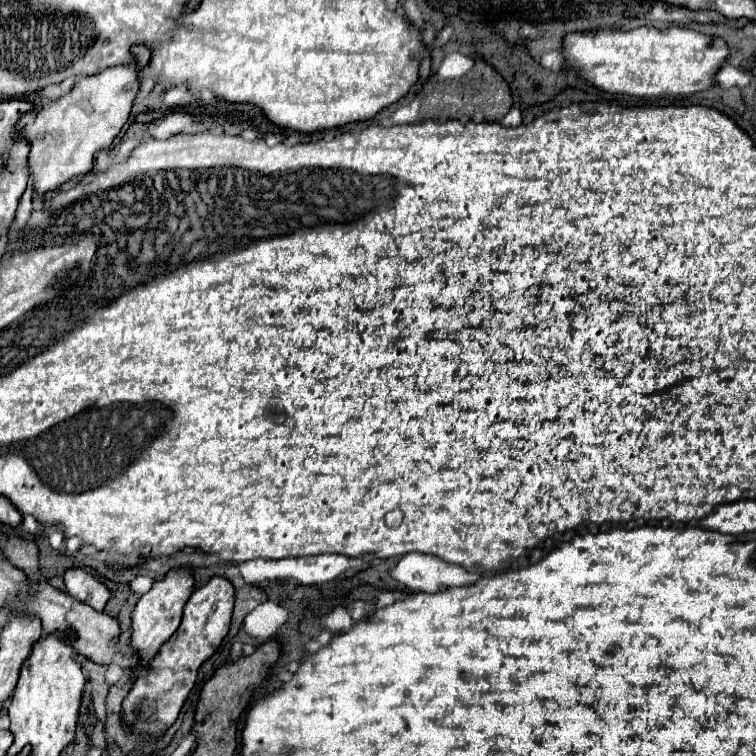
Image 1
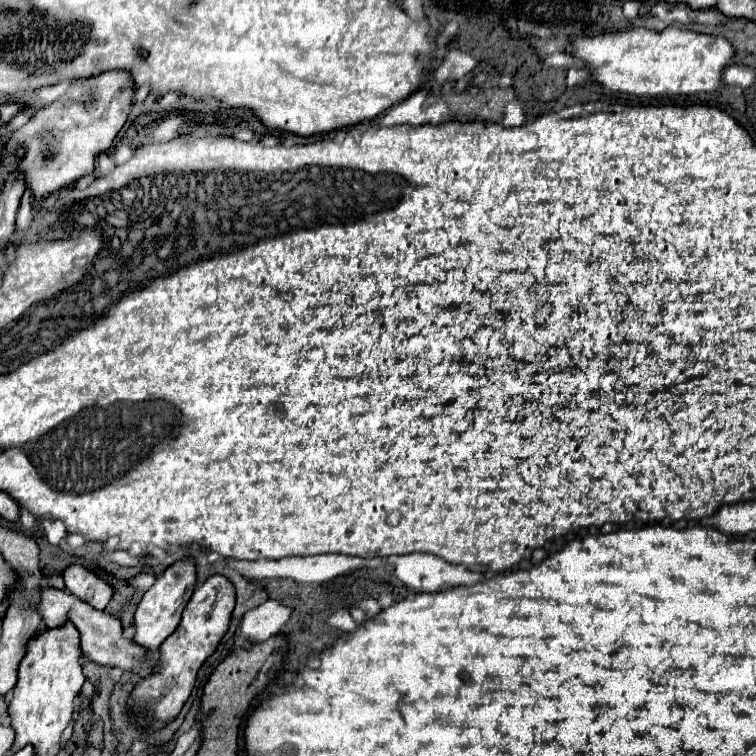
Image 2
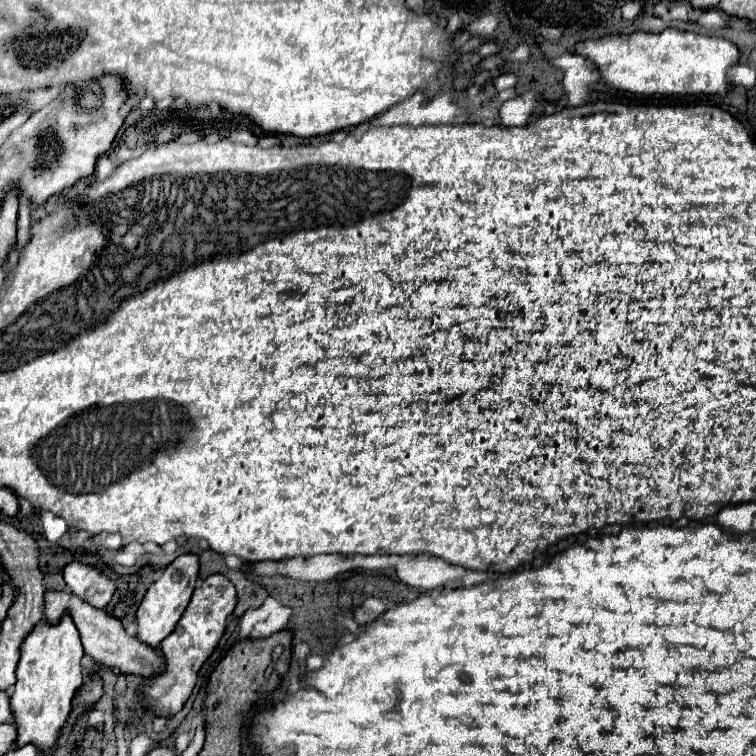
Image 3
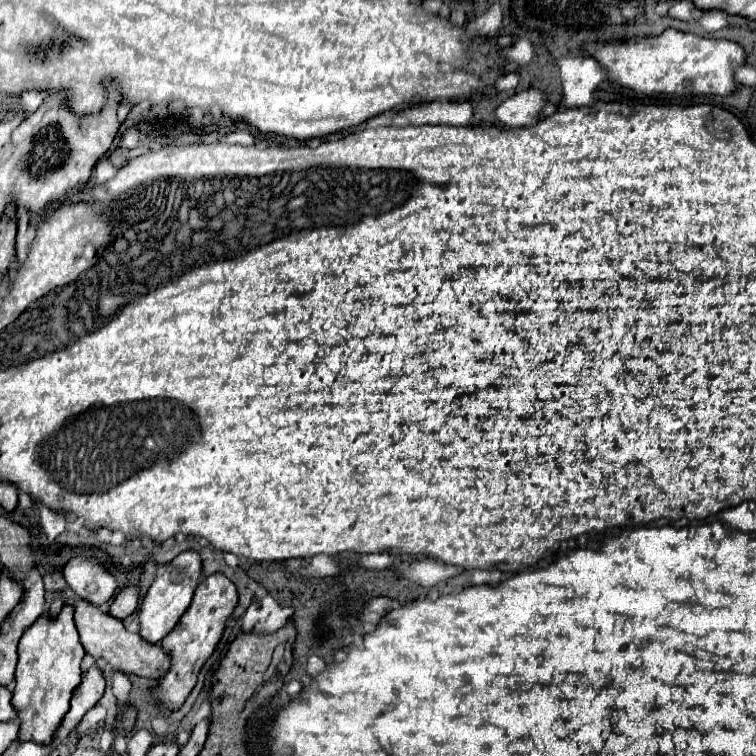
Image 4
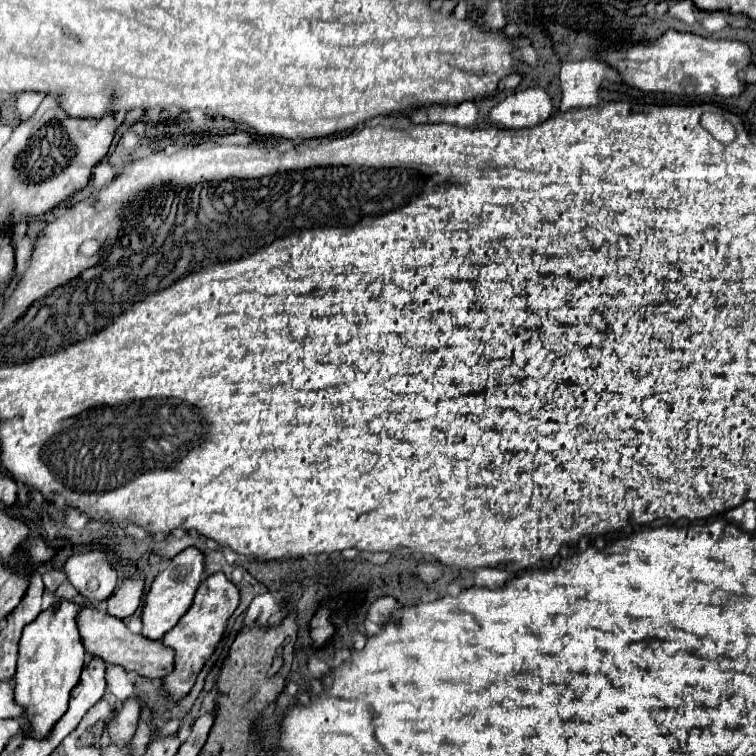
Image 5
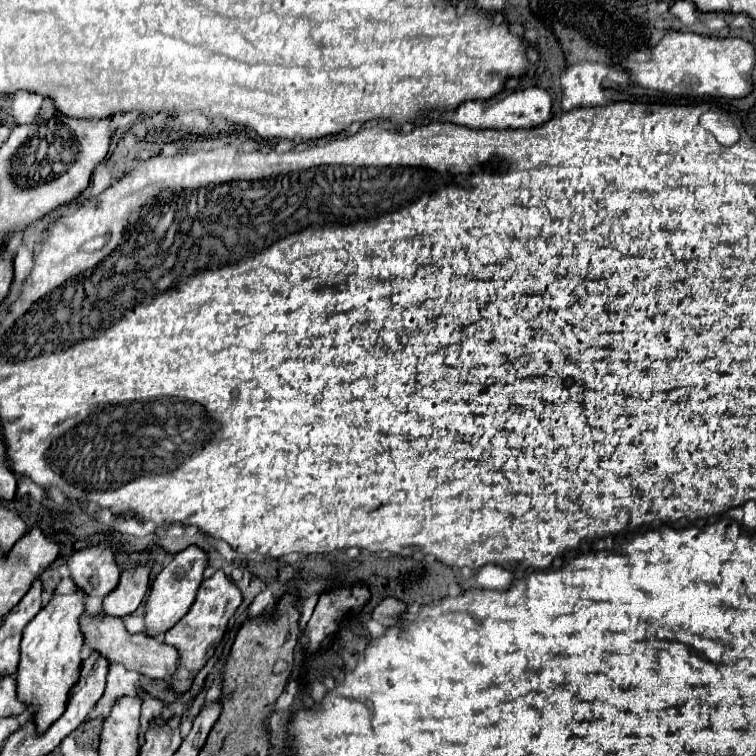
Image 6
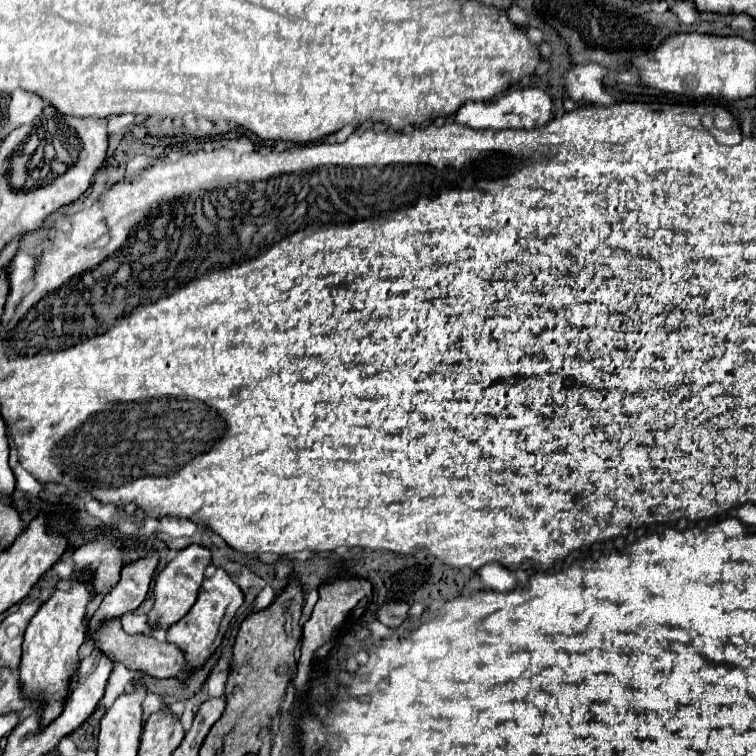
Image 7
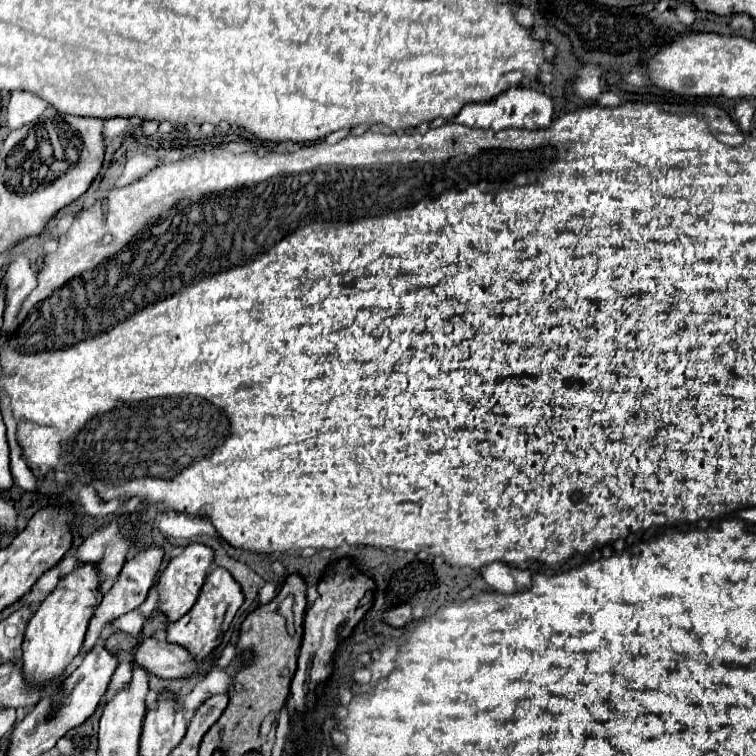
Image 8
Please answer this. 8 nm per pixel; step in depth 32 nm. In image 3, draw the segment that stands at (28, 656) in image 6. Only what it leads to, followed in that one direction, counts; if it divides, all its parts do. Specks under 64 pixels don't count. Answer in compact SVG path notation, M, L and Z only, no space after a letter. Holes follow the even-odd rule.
M64 612L64 616L60 618L58 624L48 624L46 620L42 620L40 624L36 624L32 628L32 632L28 632L28 636L24 638L24 642L20 646L20 662L18 662L18 668L16 668L16 684L14 684L14 692L10 696L10 708L14 712L14 720L16 720L16 726L18 726L16 746L28 744L28 742L36 744L42 750L48 750L48 748L56 746L56 742L60 738L60 730L66 726L66 718L72 710L72 698L84 682L82 668L80 668L82 656L84 656L84 648L80 648L80 636L78 636L76 626L72 624L72 616L68 612Z

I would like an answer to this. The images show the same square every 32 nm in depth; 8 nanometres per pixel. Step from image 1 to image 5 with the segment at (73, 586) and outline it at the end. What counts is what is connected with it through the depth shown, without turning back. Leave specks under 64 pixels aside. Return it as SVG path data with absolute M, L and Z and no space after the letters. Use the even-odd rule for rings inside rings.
M104 550L74 554L66 560L64 570L68 580L84 598L106 600L118 584L116 568L110 562L110 554Z

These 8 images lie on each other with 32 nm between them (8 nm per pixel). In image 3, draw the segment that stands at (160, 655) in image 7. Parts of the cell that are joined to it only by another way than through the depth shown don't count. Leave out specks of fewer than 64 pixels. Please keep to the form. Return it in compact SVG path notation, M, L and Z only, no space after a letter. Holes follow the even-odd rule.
M48 590L44 594L46 602L46 610L44 610L44 616L50 624L56 624L60 620L60 616L70 610L72 614L72 620L80 632L80 638L82 638L82 646L84 646L84 652L88 656L92 656L98 664L106 664L110 668L118 668L120 672L124 674L136 674L136 676L142 676L142 678L154 678L154 676L160 676L166 668L166 660L162 656L162 652L158 648L152 648L140 640L136 640L136 636L128 636L124 632L124 626L122 622L108 614L106 610L100 610L100 608L94 608L92 604L80 600L78 596L74 594L68 594L68 592L56 592L56 590Z

